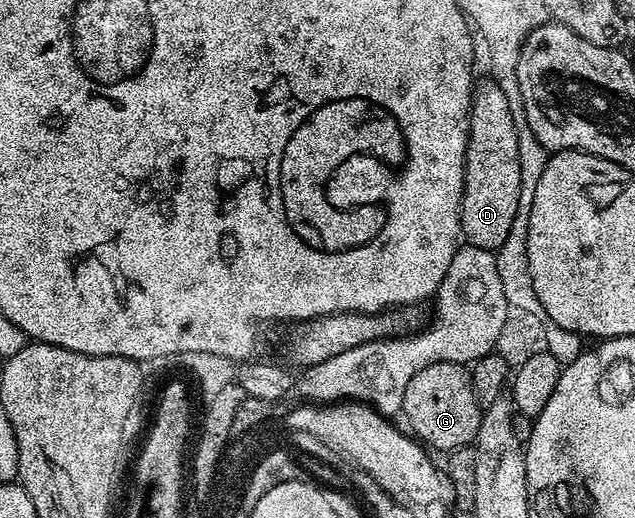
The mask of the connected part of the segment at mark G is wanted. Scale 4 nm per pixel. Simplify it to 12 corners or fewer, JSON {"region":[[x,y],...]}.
{"region":[[461,363],[430,365],[404,392],[427,448],[475,442],[484,408]]}

